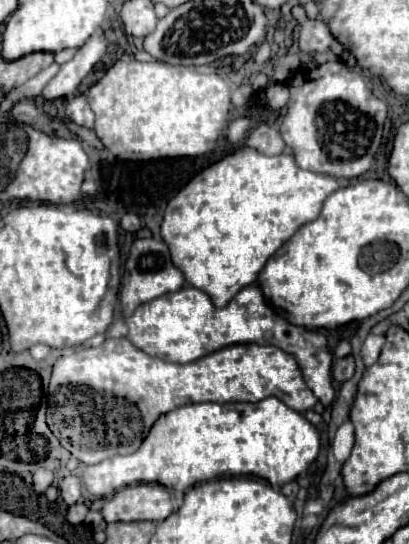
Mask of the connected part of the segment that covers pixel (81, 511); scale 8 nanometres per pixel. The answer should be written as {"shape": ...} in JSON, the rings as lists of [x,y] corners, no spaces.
{"shape":[[[74,503],[70,509],[68,509],[68,521],[72,525],[78,525],[84,521],[84,517],[88,515],[88,507],[84,503]]]}

